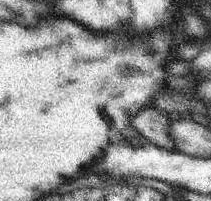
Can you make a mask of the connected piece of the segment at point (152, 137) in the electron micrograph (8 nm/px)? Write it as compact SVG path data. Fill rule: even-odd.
M156 108L141 110L135 118L131 118L131 125L147 141L153 142L157 148L177 152L176 142L171 133L171 124L173 124L171 114Z

